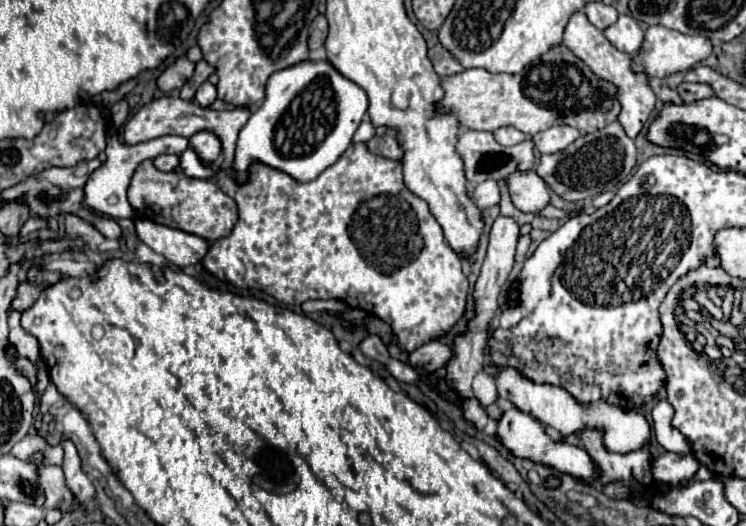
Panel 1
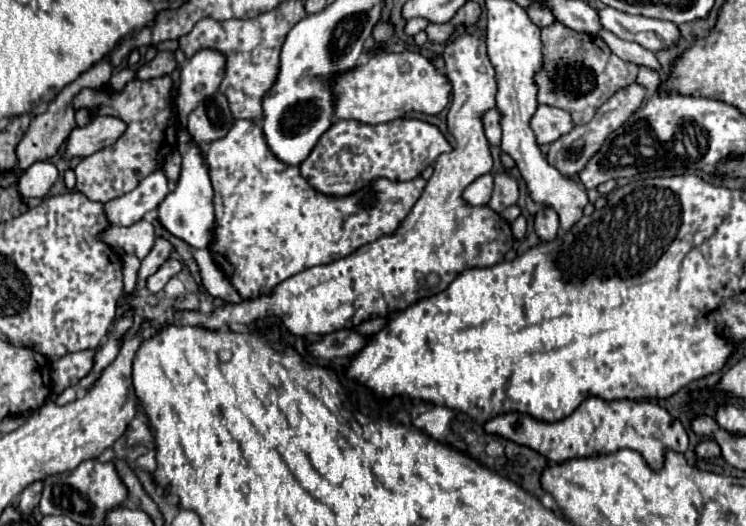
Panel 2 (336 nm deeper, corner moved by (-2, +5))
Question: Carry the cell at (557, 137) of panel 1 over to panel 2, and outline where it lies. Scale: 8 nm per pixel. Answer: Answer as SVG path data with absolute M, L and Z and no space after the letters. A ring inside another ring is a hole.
M548 105L538 107L530 125L538 139L538 145L550 145L574 129L572 117L568 117L568 113L562 109L552 109Z

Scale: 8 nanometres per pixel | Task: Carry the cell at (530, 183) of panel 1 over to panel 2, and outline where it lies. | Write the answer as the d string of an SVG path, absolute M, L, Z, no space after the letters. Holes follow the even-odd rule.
M542 207L534 217L534 229L542 241L552 241L558 233L558 213L552 207Z

